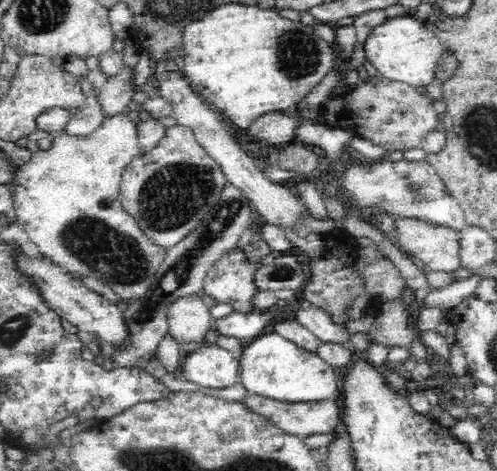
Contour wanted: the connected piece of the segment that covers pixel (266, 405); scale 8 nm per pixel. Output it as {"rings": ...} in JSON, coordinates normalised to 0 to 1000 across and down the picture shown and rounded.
{"rings":[[[497,837],[487,854],[507,875],[535,883],[539,892],[557,900],[557,907],[569,917],[608,932],[616,926],[628,926],[628,921],[674,919],[676,904],[688,900],[688,873],[676,849],[668,845],[644,854],[575,854],[573,849],[551,849],[537,841]]]}

